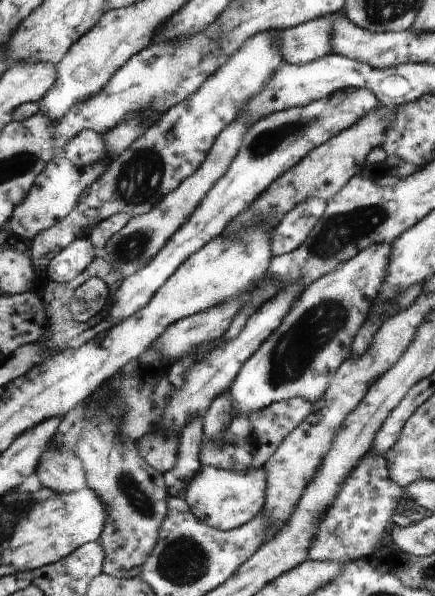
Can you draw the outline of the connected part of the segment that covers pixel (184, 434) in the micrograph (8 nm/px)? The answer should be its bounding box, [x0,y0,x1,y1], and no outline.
[164,418,204,497]

